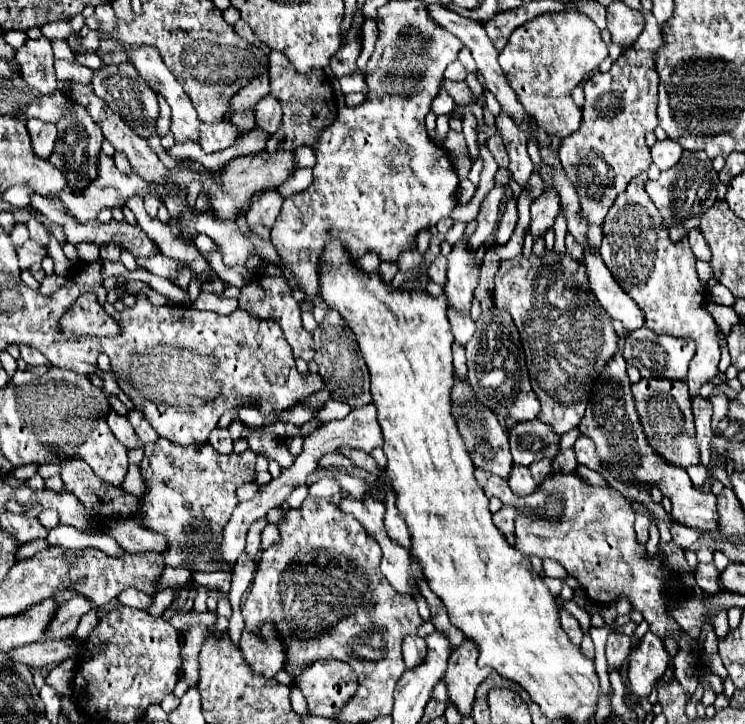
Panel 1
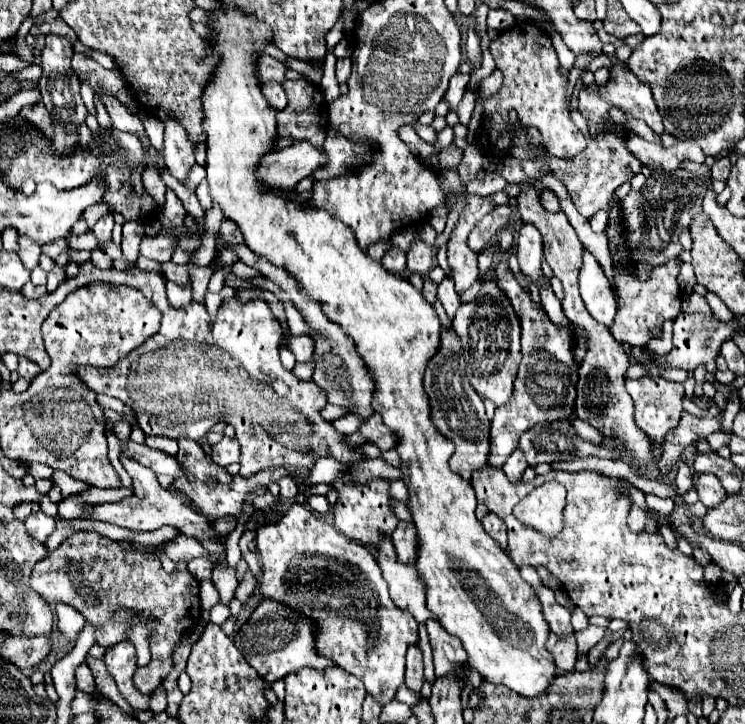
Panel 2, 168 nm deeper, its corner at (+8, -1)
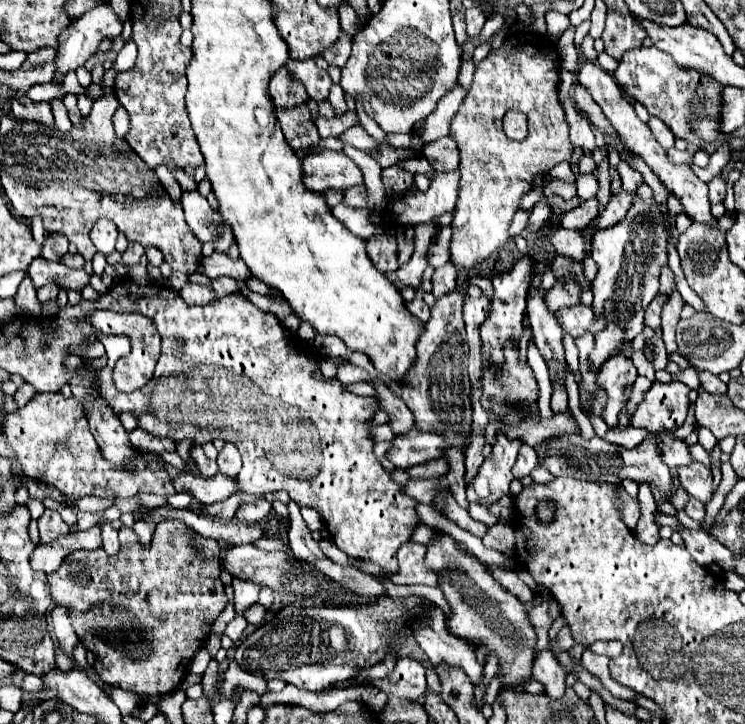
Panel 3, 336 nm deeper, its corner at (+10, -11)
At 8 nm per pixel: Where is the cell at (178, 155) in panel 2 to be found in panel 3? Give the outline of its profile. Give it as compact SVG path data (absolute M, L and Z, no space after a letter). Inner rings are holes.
M196 189L182 191L180 205L184 209L188 227L194 231L194 235L202 243L206 243L206 241L214 243L214 249L220 253L224 253L234 243L234 235L230 235L230 227L226 227L226 223L222 223L222 215L214 213L212 207L208 205L208 201L204 197L200 197L200 193Z

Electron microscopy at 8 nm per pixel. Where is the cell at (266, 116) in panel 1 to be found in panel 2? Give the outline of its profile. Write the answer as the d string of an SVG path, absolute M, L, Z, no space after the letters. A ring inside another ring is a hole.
M268 81L268 85L262 85L262 89L264 89L264 95L268 97L268 101L270 101L278 111L286 107L286 93L284 93L284 89L282 89L280 83Z

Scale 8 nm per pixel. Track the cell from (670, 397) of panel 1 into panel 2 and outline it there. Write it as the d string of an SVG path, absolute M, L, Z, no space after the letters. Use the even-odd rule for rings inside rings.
M642 377L642 379L626 379L626 389L634 399L634 421L636 425L658 445L662 445L668 431L672 431L680 423L680 413L684 411L684 385L666 381L662 377Z

